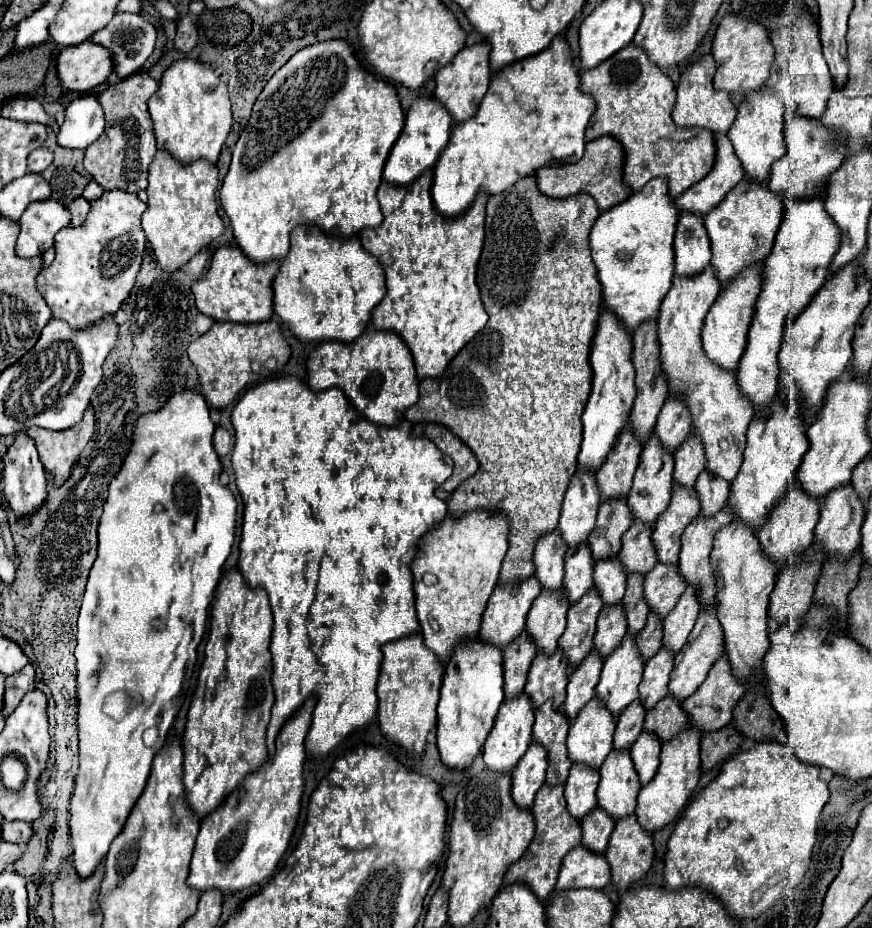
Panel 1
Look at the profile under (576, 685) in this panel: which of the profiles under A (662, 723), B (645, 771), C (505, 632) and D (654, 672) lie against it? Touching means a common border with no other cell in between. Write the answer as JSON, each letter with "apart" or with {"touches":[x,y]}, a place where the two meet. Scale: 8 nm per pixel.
{"A":"apart","B":"apart","C":"apart","D":"apart"}

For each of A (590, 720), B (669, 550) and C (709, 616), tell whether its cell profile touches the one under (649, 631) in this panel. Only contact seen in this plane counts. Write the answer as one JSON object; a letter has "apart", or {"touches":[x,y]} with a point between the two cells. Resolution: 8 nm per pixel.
{"A":"apart","B":"apart","C":"apart"}

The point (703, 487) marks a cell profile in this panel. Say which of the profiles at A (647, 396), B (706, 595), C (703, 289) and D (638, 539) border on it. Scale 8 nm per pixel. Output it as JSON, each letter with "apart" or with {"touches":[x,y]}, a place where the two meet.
{"A":"apart","B":{"touches":[714,514]},"C":{"touches":[717,476]},"D":"apart"}

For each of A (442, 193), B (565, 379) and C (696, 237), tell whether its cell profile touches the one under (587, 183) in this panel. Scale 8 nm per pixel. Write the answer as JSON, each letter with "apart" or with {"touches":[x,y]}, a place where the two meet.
{"A":{"touches":[563,162]},"B":{"touches":[568,196]},"C":"apart"}

